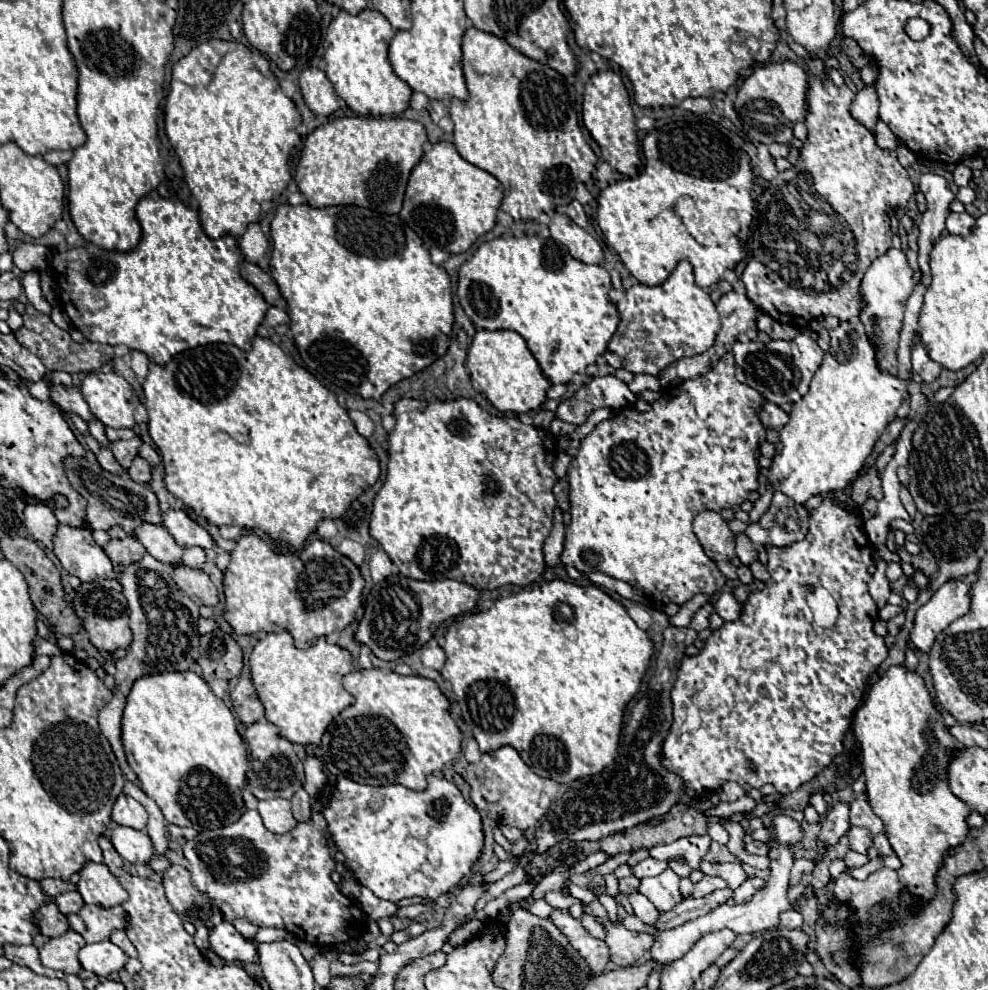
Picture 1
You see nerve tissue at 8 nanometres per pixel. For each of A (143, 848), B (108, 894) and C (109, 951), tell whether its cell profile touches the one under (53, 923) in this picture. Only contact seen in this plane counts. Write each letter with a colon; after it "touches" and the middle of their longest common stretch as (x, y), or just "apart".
A: apart
B: apart
C: apart

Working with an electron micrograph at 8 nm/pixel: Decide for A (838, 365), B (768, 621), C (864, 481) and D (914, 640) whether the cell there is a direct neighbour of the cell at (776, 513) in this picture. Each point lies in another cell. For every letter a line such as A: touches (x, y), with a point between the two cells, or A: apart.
A: touches (789, 498)
B: touches (796, 541)
C: apart
D: apart

